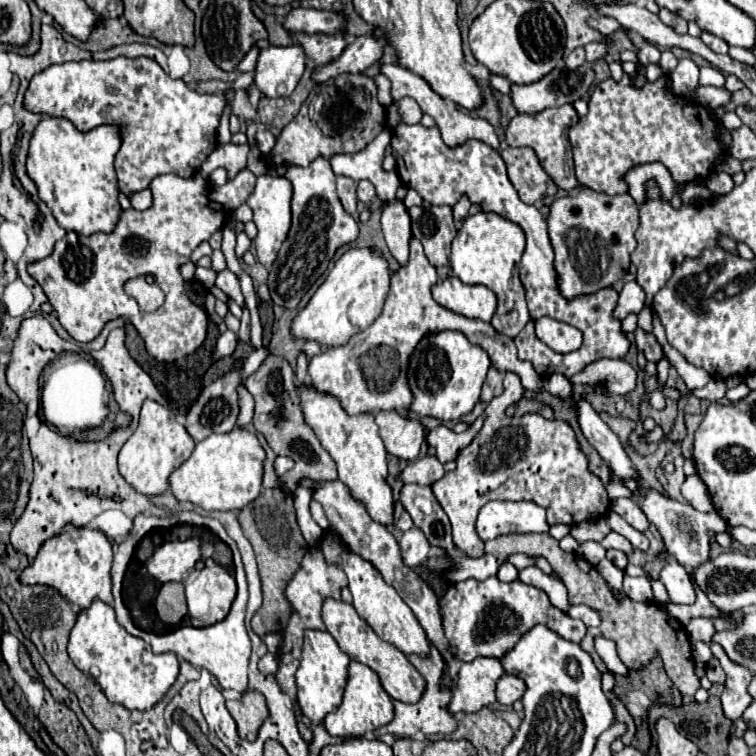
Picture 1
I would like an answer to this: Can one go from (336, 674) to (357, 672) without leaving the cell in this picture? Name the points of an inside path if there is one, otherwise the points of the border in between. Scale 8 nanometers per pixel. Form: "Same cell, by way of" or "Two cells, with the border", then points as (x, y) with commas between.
Two cells, with the border (323, 724), (324, 717), (328, 713), (336, 711), (342, 704), (344, 687), (348, 678), (348, 667), (351, 660)

